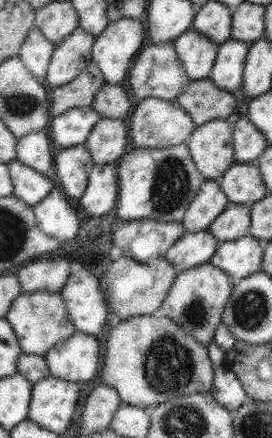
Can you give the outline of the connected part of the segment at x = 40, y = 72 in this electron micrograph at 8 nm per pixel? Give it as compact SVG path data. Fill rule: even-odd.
M33 26L28 33L24 43L20 47L18 56L24 62L24 66L30 71L30 74L37 78L37 82L50 94L53 89L47 82L46 75L52 58L55 45L48 42L48 39L42 34L42 31Z

